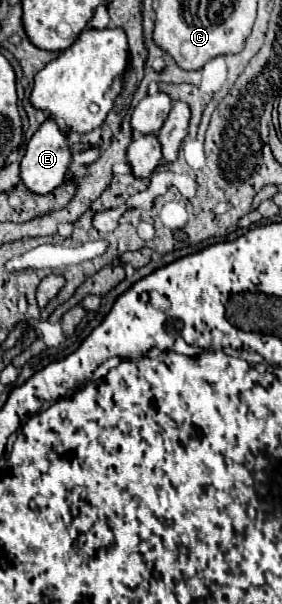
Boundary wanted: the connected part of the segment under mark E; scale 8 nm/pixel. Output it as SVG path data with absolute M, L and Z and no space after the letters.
M46 119L40 125L40 129L34 133L34 137L30 139L26 155L24 155L22 163L20 163L22 183L34 193L40 193L40 195L50 193L50 191L54 191L56 187L60 187L66 181L66 171L68 171L70 163L72 163L72 153L70 153L70 147L68 147L66 133L62 133L58 129L54 119Z

